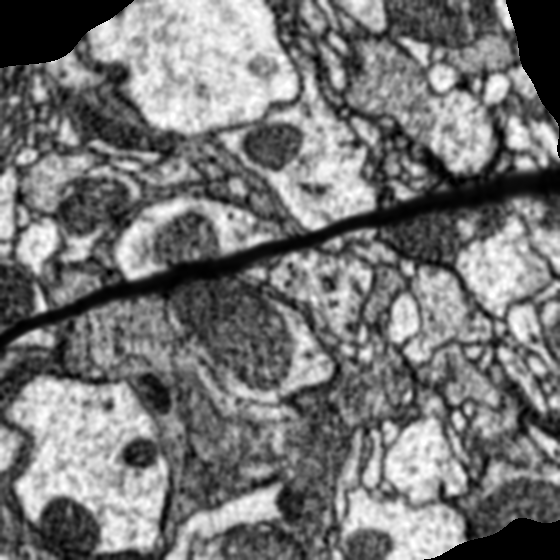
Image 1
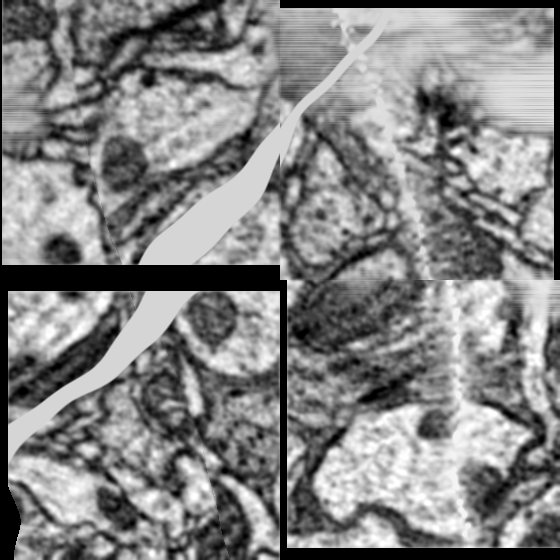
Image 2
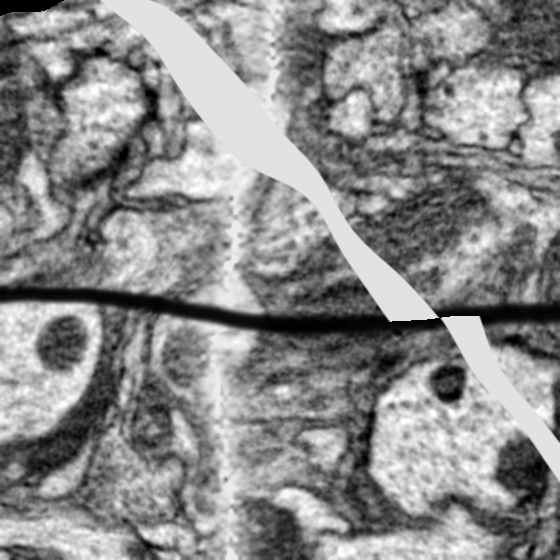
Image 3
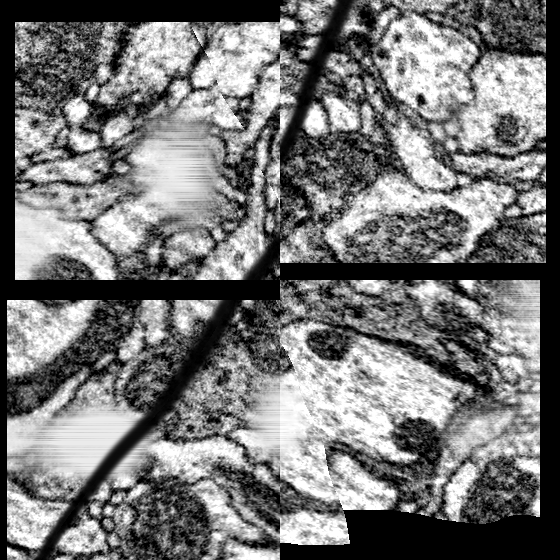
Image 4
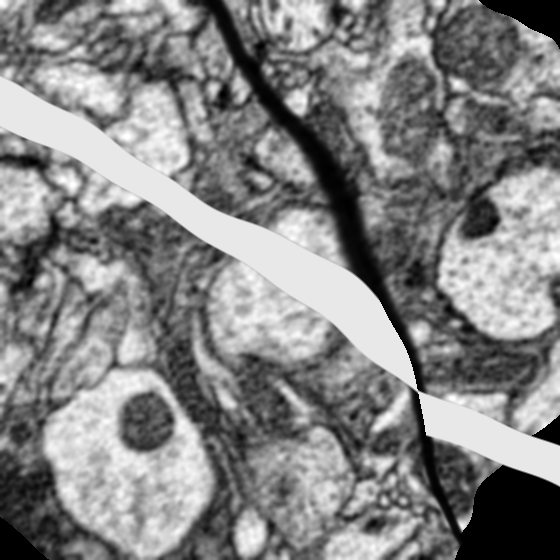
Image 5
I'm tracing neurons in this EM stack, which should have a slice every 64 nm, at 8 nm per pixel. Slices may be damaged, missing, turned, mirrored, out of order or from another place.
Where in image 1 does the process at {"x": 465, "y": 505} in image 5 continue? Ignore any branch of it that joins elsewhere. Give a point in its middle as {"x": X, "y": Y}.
{"x": 1, "y": 315}

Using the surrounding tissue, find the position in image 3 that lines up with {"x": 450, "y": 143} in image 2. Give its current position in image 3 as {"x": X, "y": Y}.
{"x": 429, "y": 109}

